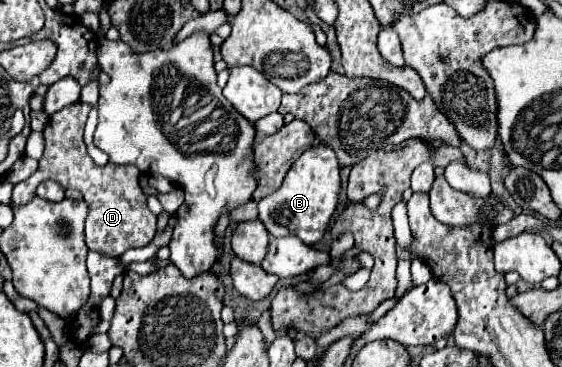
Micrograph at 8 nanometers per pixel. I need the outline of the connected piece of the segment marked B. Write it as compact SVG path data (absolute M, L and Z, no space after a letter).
M317 144L305 150L303 156L291 166L289 174L285 176L283 184L269 196L259 202L259 220L265 224L271 236L297 236L305 244L317 244L327 226L331 216L337 210L341 192L341 176L339 176L339 162L329 146Z

